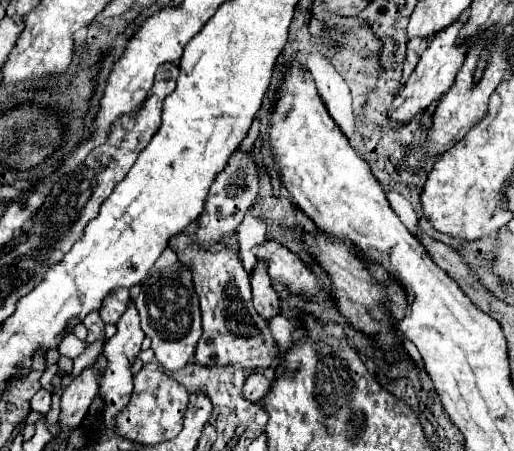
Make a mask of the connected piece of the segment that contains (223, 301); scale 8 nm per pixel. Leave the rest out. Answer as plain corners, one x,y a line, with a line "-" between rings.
236,149
228,165
216,175
204,211
196,219
198,227
194,233
182,231
170,241
170,249
178,255
182,265
188,265
192,271
192,281
196,293
200,295
202,309
202,337
196,347
198,365
240,365
244,369
270,367
278,355
276,341
268,331
268,321
258,315
252,305
250,277
242,265
240,251
236,245
230,245
228,239
236,235
238,225
242,223
248,209
258,197
260,167
254,161
252,151

